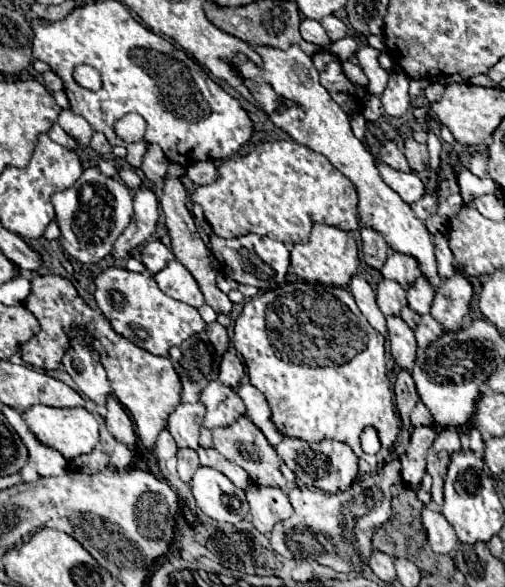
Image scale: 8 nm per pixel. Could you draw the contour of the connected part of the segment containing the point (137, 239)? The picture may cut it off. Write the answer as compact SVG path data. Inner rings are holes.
M143 187L137 191L135 199L135 215L129 223L129 227L119 235L115 241L115 257L125 257L131 249L139 247L143 241L147 241L155 233L155 223L159 217L159 203L151 189Z

